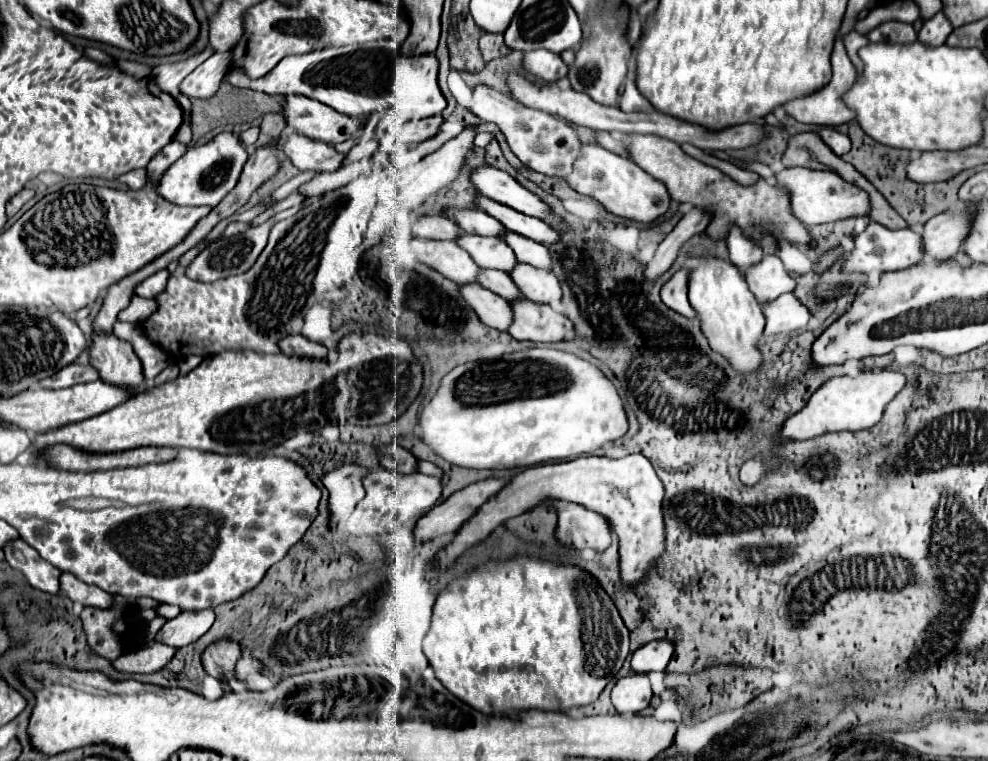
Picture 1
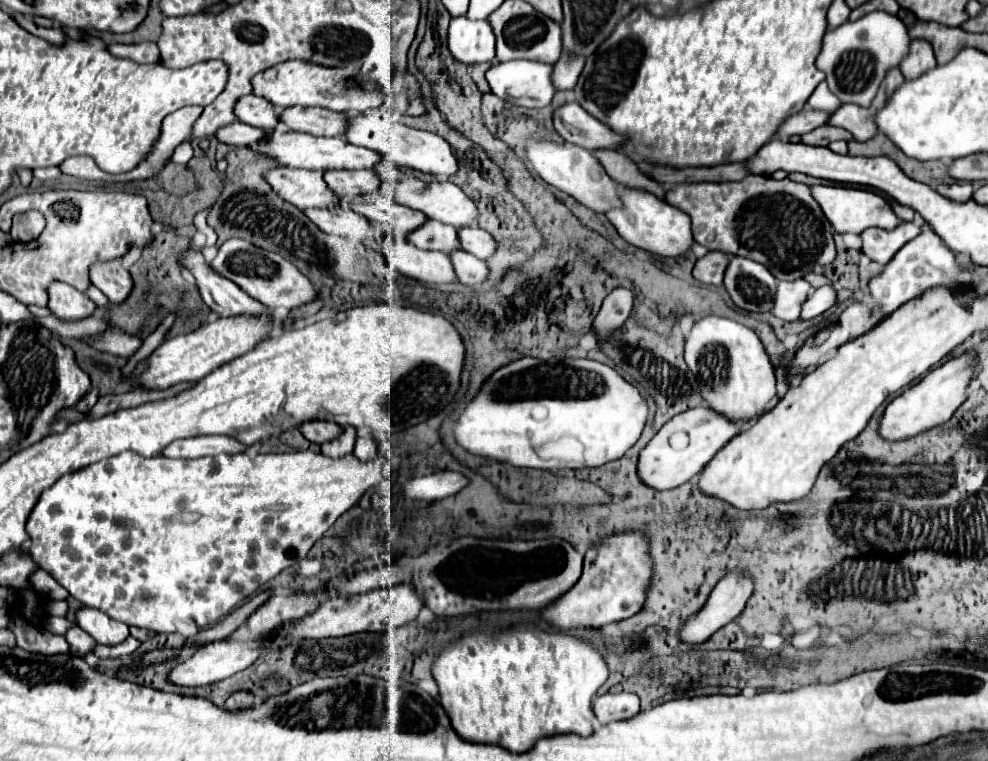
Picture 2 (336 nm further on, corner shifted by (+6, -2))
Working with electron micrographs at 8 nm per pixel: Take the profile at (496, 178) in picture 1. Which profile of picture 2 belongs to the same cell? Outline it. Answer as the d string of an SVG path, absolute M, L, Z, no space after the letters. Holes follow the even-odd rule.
M365 110L357 116L349 118L349 130L345 130L347 142L355 144L355 146L363 146L369 148L381 156L391 156L391 160L399 166L409 166L433 176L443 176L449 178L451 174L457 172L457 158L453 156L449 144L431 132L423 132L417 128L409 128L405 124L401 124L399 120L387 118L377 110Z

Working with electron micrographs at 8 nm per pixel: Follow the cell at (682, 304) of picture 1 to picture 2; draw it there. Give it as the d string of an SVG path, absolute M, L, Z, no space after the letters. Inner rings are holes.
M707 252L703 258L697 260L693 268L693 276L703 282L703 284L713 284L719 286L723 284L723 274L729 266L729 254L723 252Z

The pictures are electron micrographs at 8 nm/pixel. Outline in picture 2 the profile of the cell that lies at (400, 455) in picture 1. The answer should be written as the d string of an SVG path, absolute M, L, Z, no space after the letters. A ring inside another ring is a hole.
M305 422L299 426L301 434L309 440L309 442L329 442L333 438L337 438L341 432L341 426L337 424L331 424L331 422Z

